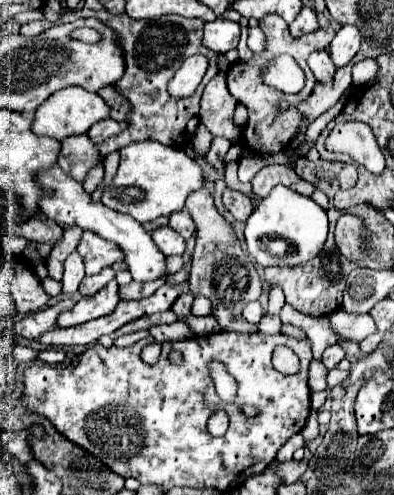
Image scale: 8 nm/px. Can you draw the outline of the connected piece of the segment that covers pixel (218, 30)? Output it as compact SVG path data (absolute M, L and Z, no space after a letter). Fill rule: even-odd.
M213 20L203 26L203 46L213 48L213 52L227 54L237 48L239 42L239 24L229 20Z

